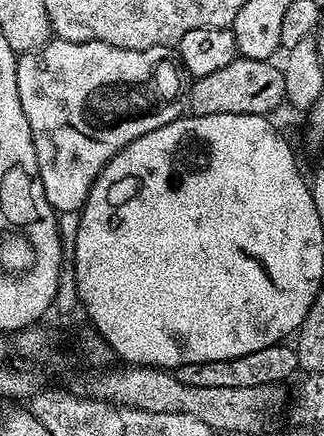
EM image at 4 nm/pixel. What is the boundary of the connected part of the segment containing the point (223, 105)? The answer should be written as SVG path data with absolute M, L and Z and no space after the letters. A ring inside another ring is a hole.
M233 59L224 65L224 69L216 69L216 73L194 79L191 84L188 87L188 107L195 115L236 113L269 116L270 111L283 106L286 97L281 66L265 59Z

